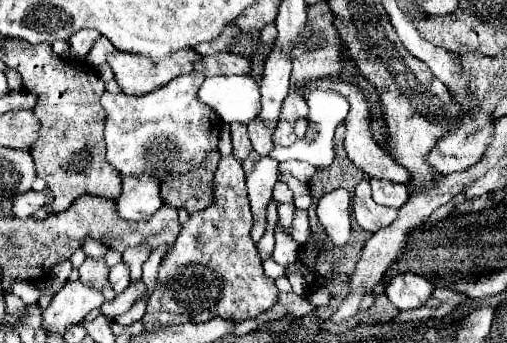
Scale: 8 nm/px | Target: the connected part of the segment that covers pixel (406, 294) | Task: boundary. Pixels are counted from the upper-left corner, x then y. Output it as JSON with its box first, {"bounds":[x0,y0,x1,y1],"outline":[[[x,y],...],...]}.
{"bounds":[385,273,433,311],"outline":[[[403,273],[403,275],[397,275],[389,281],[385,293],[397,309],[415,311],[431,299],[433,285],[421,275]]]}

